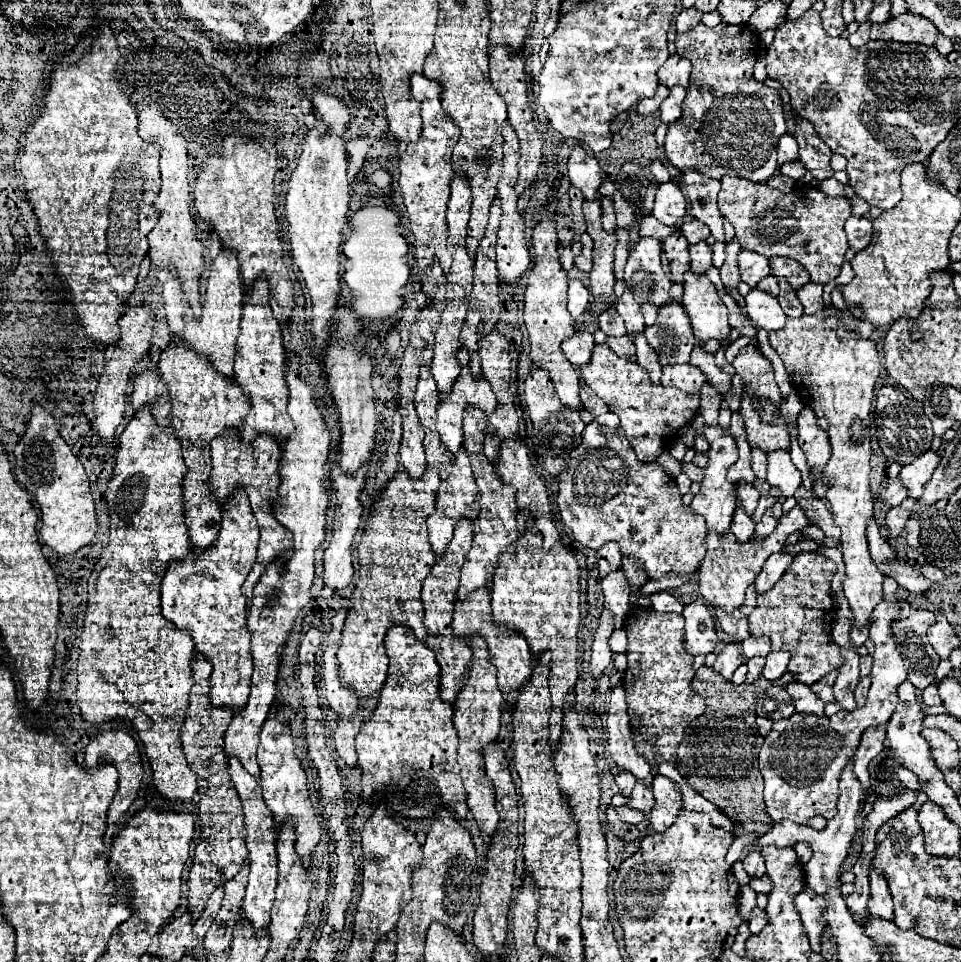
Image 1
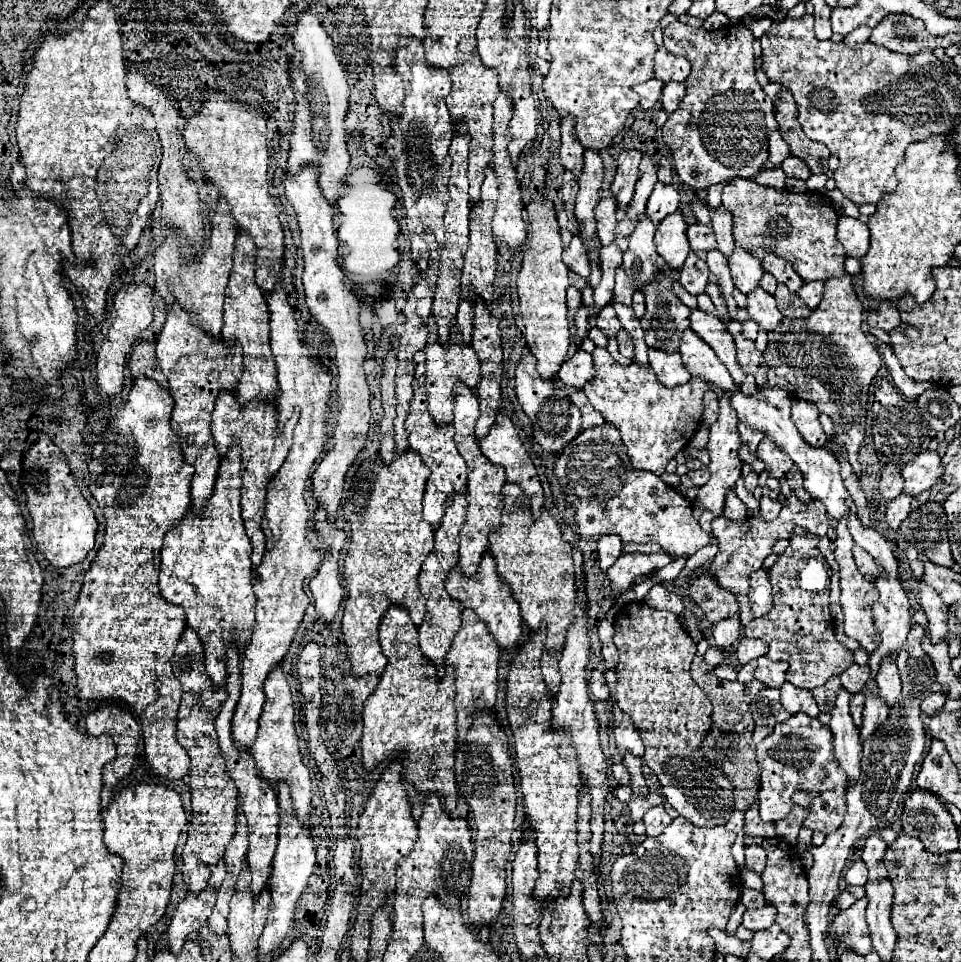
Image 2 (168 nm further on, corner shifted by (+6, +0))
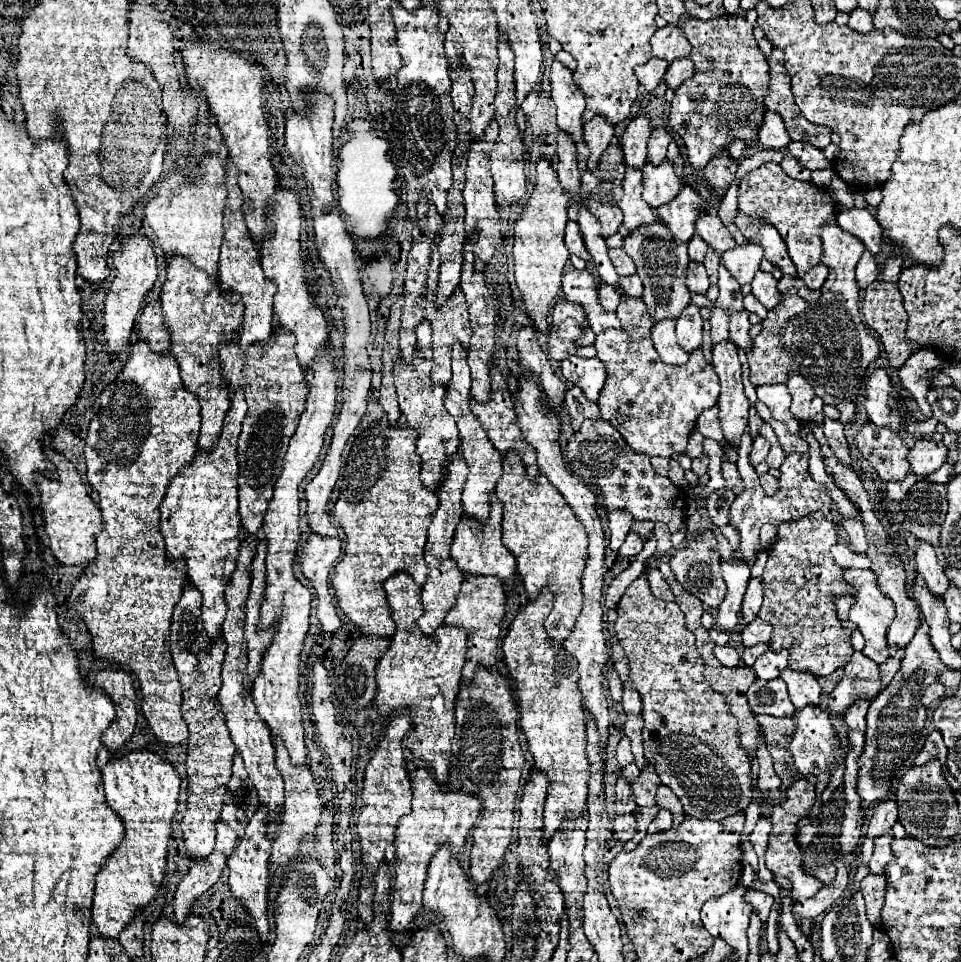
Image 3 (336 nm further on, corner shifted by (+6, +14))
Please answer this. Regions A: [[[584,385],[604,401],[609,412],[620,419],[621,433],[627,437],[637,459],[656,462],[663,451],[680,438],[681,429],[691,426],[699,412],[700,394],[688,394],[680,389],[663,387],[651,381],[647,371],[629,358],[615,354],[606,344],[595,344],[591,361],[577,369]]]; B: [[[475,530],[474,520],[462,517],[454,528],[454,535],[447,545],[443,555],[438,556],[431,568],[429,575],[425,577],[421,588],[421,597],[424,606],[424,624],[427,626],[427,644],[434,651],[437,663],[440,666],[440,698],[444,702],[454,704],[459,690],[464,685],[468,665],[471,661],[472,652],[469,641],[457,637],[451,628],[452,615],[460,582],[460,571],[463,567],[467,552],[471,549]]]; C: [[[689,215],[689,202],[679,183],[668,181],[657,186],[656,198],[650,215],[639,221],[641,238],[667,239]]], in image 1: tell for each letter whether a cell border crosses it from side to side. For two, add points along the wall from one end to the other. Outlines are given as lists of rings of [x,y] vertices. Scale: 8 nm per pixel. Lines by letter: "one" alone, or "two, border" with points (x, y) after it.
A: one
B: one
C: two, border (650, 214), (665, 224), (673, 224), (678, 227)

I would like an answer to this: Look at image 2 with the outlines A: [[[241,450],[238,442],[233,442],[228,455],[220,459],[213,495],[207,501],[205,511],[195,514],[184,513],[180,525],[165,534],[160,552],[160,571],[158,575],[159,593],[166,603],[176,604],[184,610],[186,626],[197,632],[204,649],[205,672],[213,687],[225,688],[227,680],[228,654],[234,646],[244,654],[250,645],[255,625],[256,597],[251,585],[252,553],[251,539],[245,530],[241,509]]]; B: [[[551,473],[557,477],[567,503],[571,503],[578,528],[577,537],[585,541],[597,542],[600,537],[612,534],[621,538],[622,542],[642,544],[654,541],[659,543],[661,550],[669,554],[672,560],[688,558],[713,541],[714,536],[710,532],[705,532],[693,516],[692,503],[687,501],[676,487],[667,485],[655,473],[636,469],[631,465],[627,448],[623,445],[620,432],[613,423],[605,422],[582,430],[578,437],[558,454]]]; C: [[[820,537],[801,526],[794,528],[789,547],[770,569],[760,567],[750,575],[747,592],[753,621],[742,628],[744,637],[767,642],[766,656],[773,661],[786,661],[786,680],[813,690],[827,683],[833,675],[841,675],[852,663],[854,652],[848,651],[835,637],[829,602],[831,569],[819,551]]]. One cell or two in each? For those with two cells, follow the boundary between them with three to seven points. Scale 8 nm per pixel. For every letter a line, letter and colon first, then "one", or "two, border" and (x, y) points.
A: one
B: one
C: two, border (768, 569), (767, 575), (771, 585), (772, 603), (768, 611), (754, 618)

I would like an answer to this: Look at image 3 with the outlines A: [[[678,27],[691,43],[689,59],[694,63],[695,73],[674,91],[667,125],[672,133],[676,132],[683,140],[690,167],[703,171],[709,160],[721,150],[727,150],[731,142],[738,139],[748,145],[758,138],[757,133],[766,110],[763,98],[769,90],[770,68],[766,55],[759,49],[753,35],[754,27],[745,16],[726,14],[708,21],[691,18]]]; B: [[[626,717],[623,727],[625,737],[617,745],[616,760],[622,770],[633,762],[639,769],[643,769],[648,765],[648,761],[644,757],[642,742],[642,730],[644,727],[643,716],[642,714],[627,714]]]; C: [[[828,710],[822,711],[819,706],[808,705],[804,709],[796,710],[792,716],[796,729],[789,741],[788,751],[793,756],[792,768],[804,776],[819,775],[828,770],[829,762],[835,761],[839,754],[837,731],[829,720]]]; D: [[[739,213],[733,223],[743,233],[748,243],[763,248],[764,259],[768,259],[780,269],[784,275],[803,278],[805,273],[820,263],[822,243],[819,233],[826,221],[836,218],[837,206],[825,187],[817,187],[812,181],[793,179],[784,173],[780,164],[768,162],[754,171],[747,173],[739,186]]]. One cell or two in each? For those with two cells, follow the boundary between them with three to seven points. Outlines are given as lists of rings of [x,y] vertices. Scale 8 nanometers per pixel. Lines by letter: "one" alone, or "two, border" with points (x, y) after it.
A: one
B: two, border (625, 736), (630, 741), (630, 751), (634, 761)
C: one
D: two, border (739, 211), (748, 216), (767, 220), (774, 227), (786, 245), (796, 275)

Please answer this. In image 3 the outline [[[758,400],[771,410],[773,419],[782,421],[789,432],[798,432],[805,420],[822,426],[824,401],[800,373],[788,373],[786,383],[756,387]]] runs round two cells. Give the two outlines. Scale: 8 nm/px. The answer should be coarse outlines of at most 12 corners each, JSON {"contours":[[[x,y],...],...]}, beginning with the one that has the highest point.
{"contours":[[[791,371],[786,385],[790,410],[802,423],[822,426],[824,401],[805,377]],[[786,383],[756,387],[758,400],[773,419],[798,432],[802,422],[791,414],[792,396]]]}

